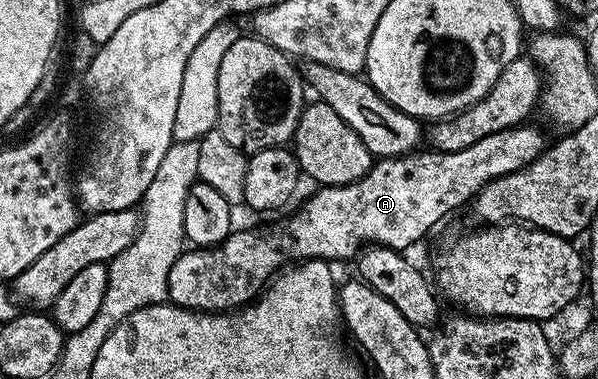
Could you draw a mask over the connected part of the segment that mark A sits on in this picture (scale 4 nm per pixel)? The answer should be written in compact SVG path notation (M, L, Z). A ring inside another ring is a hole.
M524 123L514 129L497 131L497 135L485 135L485 139L461 151L416 151L406 153L403 157L376 160L370 171L353 183L316 188L316 193L284 225L275 225L260 233L232 231L220 245L188 248L175 260L167 276L170 304L193 309L197 313L226 313L241 309L256 300L277 271L288 264L287 257L336 263L347 261L351 256L352 260L360 250L370 245L384 245L385 248L407 251L410 245L417 244L446 213L461 208L466 201L468 204L493 179L501 179L502 176L521 171L526 165L533 163L548 145L548 139L543 138L531 123Z

